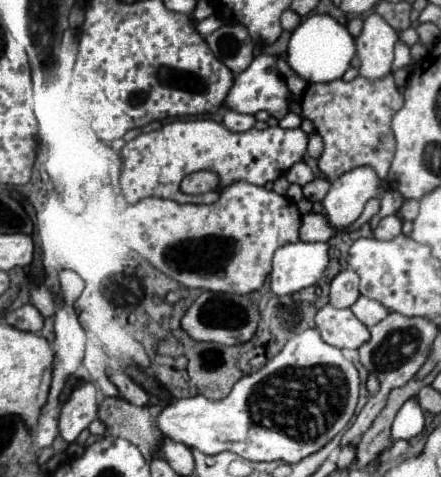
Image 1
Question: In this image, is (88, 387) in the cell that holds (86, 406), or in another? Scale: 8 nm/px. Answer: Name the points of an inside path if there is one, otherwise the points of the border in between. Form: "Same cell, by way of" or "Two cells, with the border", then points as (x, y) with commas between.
Same cell, by way of (88, 397)

